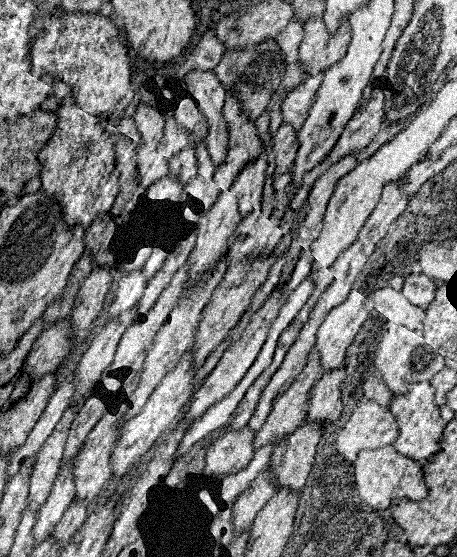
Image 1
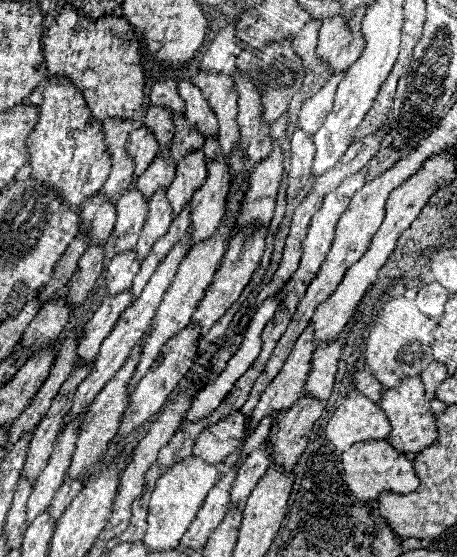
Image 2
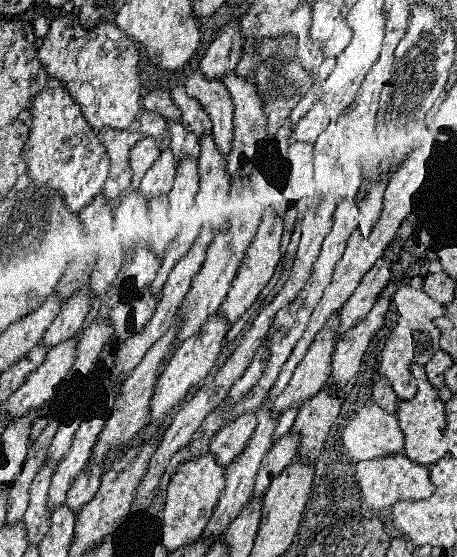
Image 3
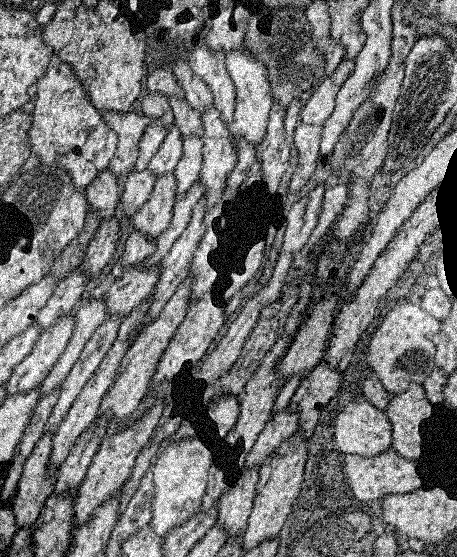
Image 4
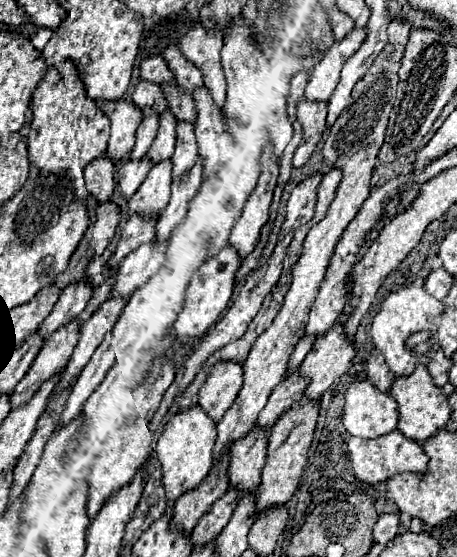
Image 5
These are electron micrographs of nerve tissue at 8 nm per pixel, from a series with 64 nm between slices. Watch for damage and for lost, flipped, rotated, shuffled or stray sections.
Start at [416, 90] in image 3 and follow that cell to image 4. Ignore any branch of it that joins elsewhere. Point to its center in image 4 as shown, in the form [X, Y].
[434, 81]

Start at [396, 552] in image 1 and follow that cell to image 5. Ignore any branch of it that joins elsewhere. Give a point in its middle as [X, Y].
[385, 530]

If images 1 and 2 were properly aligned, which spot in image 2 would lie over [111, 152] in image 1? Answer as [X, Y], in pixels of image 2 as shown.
[99, 143]

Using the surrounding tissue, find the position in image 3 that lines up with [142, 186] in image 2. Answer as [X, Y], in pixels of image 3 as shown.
[138, 201]

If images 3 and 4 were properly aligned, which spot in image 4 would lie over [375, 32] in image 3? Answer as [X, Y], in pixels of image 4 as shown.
[388, 40]

